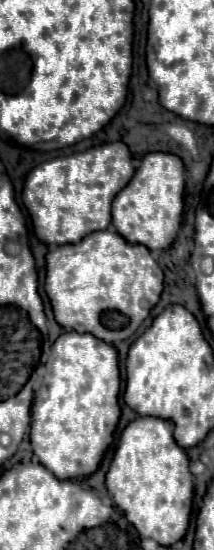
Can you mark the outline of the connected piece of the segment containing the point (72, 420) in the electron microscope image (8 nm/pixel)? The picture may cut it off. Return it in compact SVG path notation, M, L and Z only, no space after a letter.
M65 332L55 340L45 368L47 368L47 376L33 396L33 410L31 410L33 422L31 422L29 442L31 442L33 454L39 458L39 462L47 470L55 474L55 478L71 480L71 478L91 476L97 470L105 450L109 448L115 426L121 416L121 410L117 404L117 396L121 388L117 350L111 344L91 334Z

